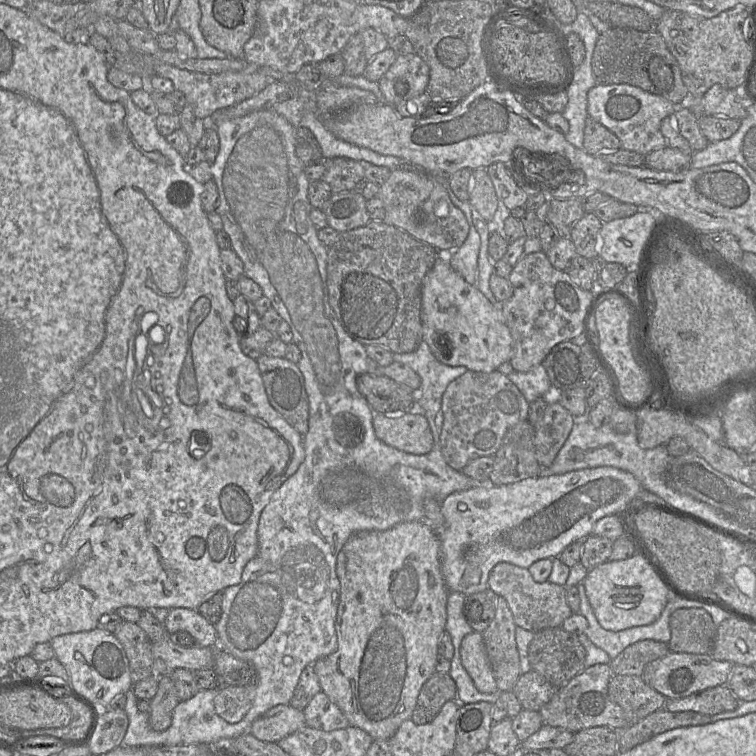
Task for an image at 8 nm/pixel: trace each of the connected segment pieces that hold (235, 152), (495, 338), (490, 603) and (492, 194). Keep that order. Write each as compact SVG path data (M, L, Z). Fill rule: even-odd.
M286 73L283 77L276 81L282 81L288 85L297 85L297 96L288 100L276 103L272 108L261 109L251 112L243 117L226 120L216 126L216 131L219 136L219 152L215 161L211 166L212 180L215 181L218 195L219 205L215 212L219 214L223 223L223 230L228 234L231 240L231 249L238 255L244 264L244 276L249 277L256 282L262 289L264 297L267 297L271 302L271 307L280 315L280 317L290 326L293 334L292 342L297 345L301 352L301 359L296 363L304 377L305 389L309 402L309 421L308 432L303 437L303 445L305 450L304 461L299 466L298 470L289 477L271 496L269 502L261 512L257 537L258 537L258 553L256 557L251 559L244 567L241 580L238 584L229 586L223 590L223 606L220 620L215 624L218 634L218 645L225 651L234 655L235 657L249 662L256 671L256 681L253 683L254 699L251 708L238 723L229 723L221 718L214 708L214 698L220 688L211 688L208 690L199 690L193 697L188 700L180 701L173 710L172 721L170 726L163 731L155 731L149 724L149 711L140 711L137 708L137 697L134 692L129 690L126 695L126 713L129 719L129 725L126 734L120 743L120 747L157 747L157 746L176 746L176 745L213 745L219 743L231 743L232 740L238 736L249 733L252 723L267 712L269 709L279 704L290 704L290 700L294 694L294 690L299 681L303 669L307 665L313 665L315 661L326 657L337 649L337 635L335 629L335 622L337 618L338 605L340 600L340 581L336 573L337 556L346 541L355 533L362 531L383 531L390 529L402 522L421 521L424 520L423 502L427 498L435 498L439 501L444 500L449 494L457 491L467 490L473 487L478 487L487 484L472 479L464 475L461 470L454 470L445 461L440 449L439 430L436 425L436 412L431 413L425 410L425 417L427 418L432 435L433 448L430 452L423 455L416 455L401 451L397 448L389 446L379 440L375 435L373 426L373 410L368 404L364 396L359 392L356 385L356 378L358 375L367 372L367 353L365 346L360 342L352 339L343 329L334 314L328 300L328 286L327 286L327 250L326 247L318 238L317 230L310 219L310 213L313 209L308 199L308 188L310 181L305 174L305 166L296 155L295 149L295 128L299 126L308 128L316 140L318 141L324 160L338 157L349 158L355 161L366 161L376 166L384 166L393 170L401 169L409 163L395 156L381 155L373 150L364 147L347 143L335 137L328 131L322 120L322 116L318 113L316 103L314 100L314 93L306 92L301 88L299 82L295 78L294 73Z
M439 252L422 282L423 340L434 357L445 365L464 366L473 372L495 371L513 356L513 339L503 312L452 268L448 253Z
M491 589L467 595L464 600L464 616L473 631L483 633L495 616L497 596Z
M476 169L472 173L468 203L471 209L475 209L486 222L490 222L499 205L495 188L486 169Z

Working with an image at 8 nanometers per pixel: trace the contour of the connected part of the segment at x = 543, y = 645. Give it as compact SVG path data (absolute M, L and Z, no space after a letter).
M562 627L534 632L528 646L531 670L559 689L585 669L586 652L578 635Z

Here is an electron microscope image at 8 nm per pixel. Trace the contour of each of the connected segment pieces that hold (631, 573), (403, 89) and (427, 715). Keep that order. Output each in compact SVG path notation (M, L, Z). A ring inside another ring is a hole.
M639 554L624 560L608 560L588 570L582 584L598 623L608 631L621 631L655 622L670 598L663 583Z
M416 53L398 55L378 81L385 103L395 107L426 92L429 67Z
M434 673L422 686L415 709L411 715L417 725L431 722L442 706L449 700L456 700L457 686L449 673Z

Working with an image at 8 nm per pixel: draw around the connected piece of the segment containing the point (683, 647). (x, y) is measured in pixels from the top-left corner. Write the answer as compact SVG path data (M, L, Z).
M681 607L669 620L670 652L710 654L717 634L717 625L704 608Z

